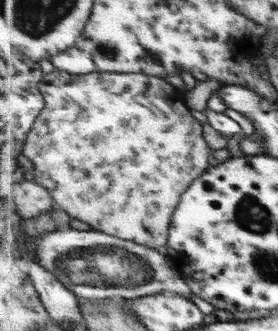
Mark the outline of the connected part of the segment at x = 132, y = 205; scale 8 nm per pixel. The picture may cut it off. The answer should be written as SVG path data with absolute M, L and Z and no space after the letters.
M57 68L44 74L40 82L40 89L45 97L46 107L41 111L41 115L27 136L22 155L27 171L33 180L53 194L54 201L61 210L66 211L73 219L87 223L97 231L151 248L167 246L173 213L176 212L177 205L180 204L181 197L184 196L189 186L192 186L197 178L201 178L211 168L209 156L212 156L213 151L203 138L203 124L195 116L191 116L191 109L187 105L187 94L184 90L173 87L173 84L166 82L164 78L145 73L71 74Z

